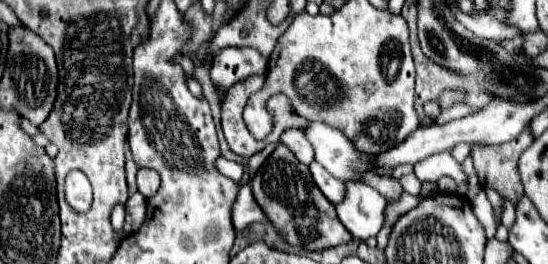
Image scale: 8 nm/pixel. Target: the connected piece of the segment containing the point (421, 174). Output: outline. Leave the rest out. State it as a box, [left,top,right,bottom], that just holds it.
[414,153,466,195]

